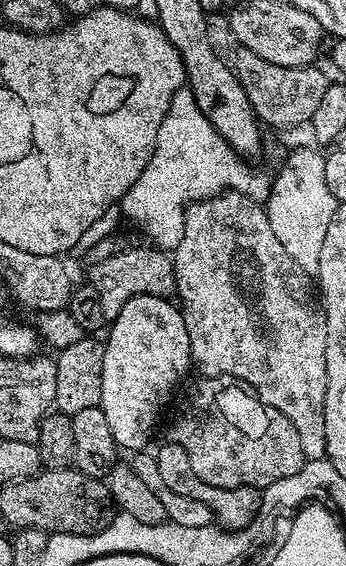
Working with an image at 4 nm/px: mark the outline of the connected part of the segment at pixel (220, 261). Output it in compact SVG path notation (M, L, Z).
M229 191L219 194L217 198L207 198L201 202L192 202L184 210L184 231L182 240L171 255L174 276L176 277L175 297L182 303L182 313L186 320L186 332L190 332L190 352L195 369L204 376L223 376L228 380L235 380L243 384L257 398L264 401L267 406L278 408L290 424L294 424L294 432L298 432L298 440L302 443L302 452L305 459L325 457L324 449L324 400L326 392L326 315L314 293L313 279L294 260L290 260L286 248L278 244L278 236L270 228L267 209L253 198L245 194Z

